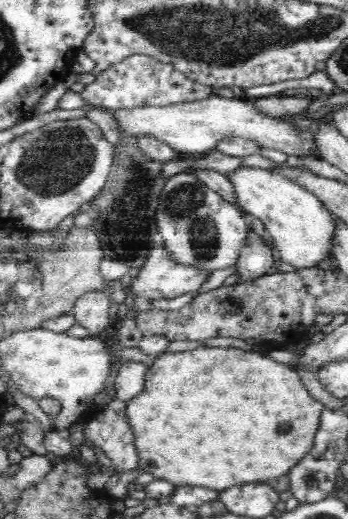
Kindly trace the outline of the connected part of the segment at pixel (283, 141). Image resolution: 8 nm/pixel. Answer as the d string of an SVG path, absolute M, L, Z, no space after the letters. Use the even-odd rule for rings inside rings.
M212 94L198 101L174 105L115 109L113 118L121 133L136 138L142 135L153 137L167 143L178 152L205 152L214 148L220 140L237 137L254 139L260 147L274 147L288 155L310 155L312 151L316 153L318 148L318 145L315 145L315 131L314 139L312 139L312 131L300 133L294 127L294 123L280 123L278 119L270 119L266 113L260 113L259 109L255 108L255 103L252 107L248 99L240 97L228 99L228 97Z

